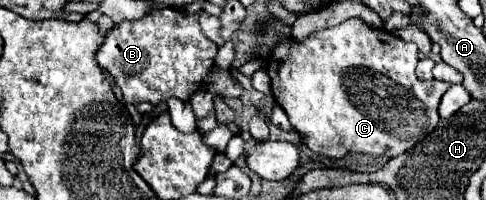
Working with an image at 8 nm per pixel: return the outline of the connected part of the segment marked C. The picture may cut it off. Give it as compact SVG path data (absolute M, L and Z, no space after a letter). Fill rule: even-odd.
M359 18L357 20L347 20L335 28L327 28L323 32L315 32L311 34L307 40L303 42L295 42L291 38L283 38L277 48L273 50L273 56L269 58L269 66L267 66L267 72L271 76L271 90L273 90L273 98L275 102L285 110L285 114L289 116L295 132L299 134L301 142L311 148L313 152L317 154L323 154L323 156L329 156L329 158L335 158L335 160L341 160L345 156L361 156L361 154L367 154L367 156L387 156L387 158L395 158L403 152L407 152L409 148L413 148L417 142L421 142L429 132L433 132L433 128L439 124L439 114L437 114L437 104L443 96L443 92L451 86L451 84L445 84L445 82L437 82L437 80L429 80L429 82L423 82L417 78L415 74L415 66L417 66L417 60L419 60L419 50L415 44L411 42L403 42L399 38L395 38L391 32L387 30L373 30L369 28L367 24L363 24Z

